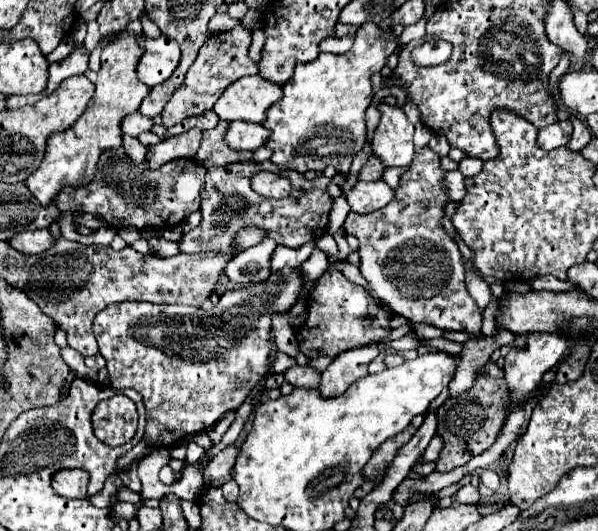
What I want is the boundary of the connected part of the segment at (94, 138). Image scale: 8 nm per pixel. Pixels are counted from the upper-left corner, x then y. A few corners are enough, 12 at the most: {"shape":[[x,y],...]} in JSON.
{"shape":[[136,19],[102,49],[96,93],[76,125],[48,139],[26,187],[48,205],[88,185],[122,145],[120,121],[150,91]]}

